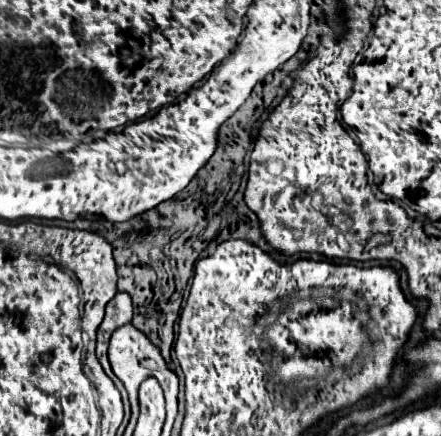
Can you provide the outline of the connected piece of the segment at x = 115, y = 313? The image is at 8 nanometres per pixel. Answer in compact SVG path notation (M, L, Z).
M119 292L107 306L105 310L105 318L97 330L97 358L105 370L105 374L113 380L113 384L117 386L117 378L111 374L111 366L107 360L107 346L109 346L109 338L111 334L129 324L129 320L133 318L133 306L131 306L131 298L125 292Z

